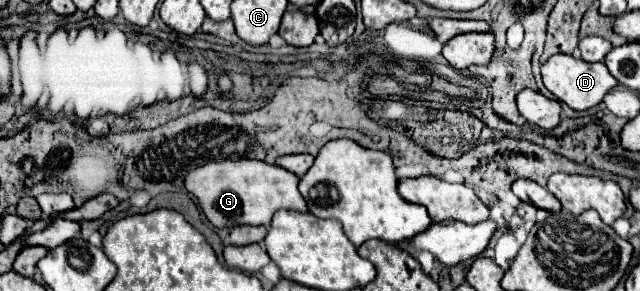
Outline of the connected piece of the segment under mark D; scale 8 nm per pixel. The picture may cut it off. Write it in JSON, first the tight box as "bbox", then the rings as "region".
{"bbox":[541,54,617,110],"region":[[[557,54],[551,56],[543,66],[541,66],[541,76],[545,88],[561,102],[565,102],[573,110],[589,110],[597,104],[603,102],[603,96],[617,86],[617,80],[609,74],[607,66],[603,62],[585,62],[577,60],[569,54]]]}

